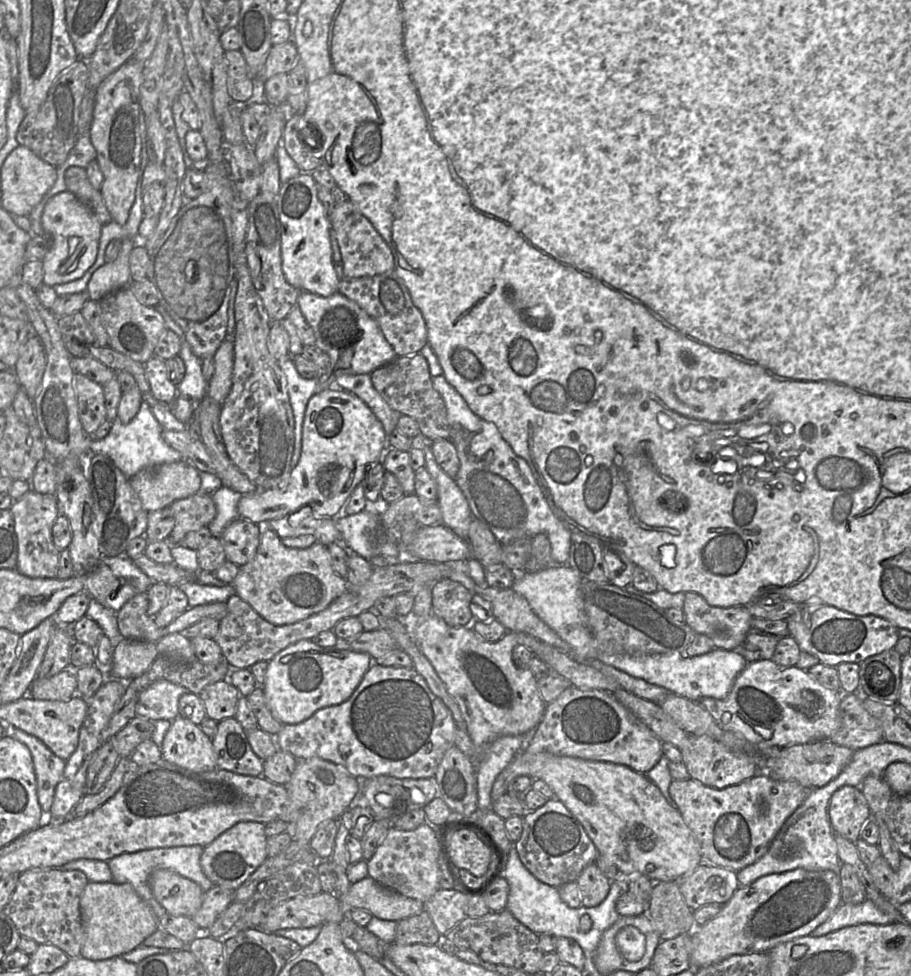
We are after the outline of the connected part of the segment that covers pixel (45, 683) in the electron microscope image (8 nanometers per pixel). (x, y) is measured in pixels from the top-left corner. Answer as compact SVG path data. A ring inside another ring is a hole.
M67 668L49 678L36 677L26 696L38 700L69 700L78 694L75 669L78 668Z

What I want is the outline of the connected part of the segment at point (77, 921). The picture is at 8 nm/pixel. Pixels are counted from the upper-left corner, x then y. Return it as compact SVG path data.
M53 868L50 870L27 870L19 875L16 888L8 904L5 906L3 912L11 919L11 921L14 923L15 927L17 928L18 932L22 937L30 938L39 945L54 945L63 950L69 956L69 958L81 957L81 947L83 943L83 928L81 924L80 901L87 884L88 879L85 873L81 870L63 870L61 868Z

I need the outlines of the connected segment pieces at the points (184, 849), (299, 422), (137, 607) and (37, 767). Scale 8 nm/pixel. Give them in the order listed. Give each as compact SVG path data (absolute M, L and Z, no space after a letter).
M178 846L166 848L152 848L138 852L122 853L107 861L113 876L113 882L118 884L130 884L137 894L152 908L157 919L168 914L155 899L149 886L149 876L156 868L174 871L197 883L203 891L214 887L213 882L205 875L201 867L201 856L205 847L202 846Z
M288 355L278 361L278 365L287 379L287 389L292 407L294 427L294 450L291 459L292 469L298 464L302 450L302 429L305 411L310 398L318 391L317 379L305 379L298 373L293 357Z
M147 592L139 593L128 600L116 613L118 629L121 635L129 640L157 643L163 637L163 628L156 625L153 618L147 614Z
M6 725L6 735L24 743L31 752L37 782L37 796L41 809L49 812L55 788L60 782L66 760L56 756L40 739L16 727Z

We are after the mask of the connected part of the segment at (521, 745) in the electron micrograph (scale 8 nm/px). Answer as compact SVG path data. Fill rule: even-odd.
M536 727L521 735L508 735L497 738L493 741L487 749L481 754L481 757L477 755L477 795L478 795L478 809L481 811L492 810L492 798L491 791L495 780L499 774L510 764L516 754L524 750L526 745L532 740L536 733Z

